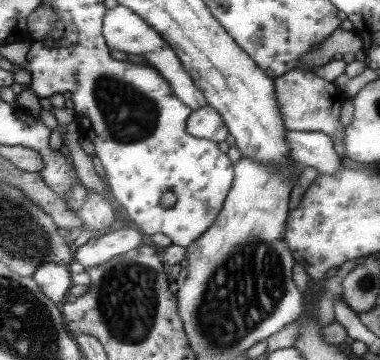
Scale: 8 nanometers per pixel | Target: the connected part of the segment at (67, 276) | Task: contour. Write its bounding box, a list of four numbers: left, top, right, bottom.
[34,263,72,307]

